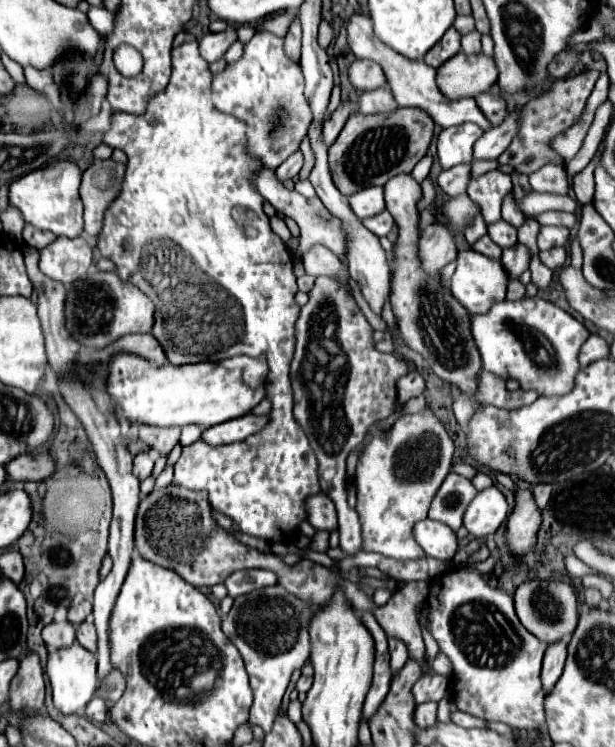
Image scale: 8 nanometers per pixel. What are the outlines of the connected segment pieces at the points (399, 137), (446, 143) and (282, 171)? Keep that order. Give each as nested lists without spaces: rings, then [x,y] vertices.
[[[396,109],[380,115],[354,113],[338,139],[328,147],[330,173],[342,195],[352,195],[368,185],[384,185],[400,173],[410,173],[426,155],[432,141],[434,121],[422,109]]]
[[[464,123],[458,127],[442,129],[438,135],[438,159],[442,169],[450,169],[460,163],[470,163],[474,143],[482,137],[482,129],[476,123]]]
[[[296,151],[296,153],[292,153],[278,169],[276,169],[276,175],[278,175],[278,179],[292,179],[292,177],[296,177],[298,175],[298,171],[302,169],[302,165],[304,165],[304,157],[302,157],[302,151]]]

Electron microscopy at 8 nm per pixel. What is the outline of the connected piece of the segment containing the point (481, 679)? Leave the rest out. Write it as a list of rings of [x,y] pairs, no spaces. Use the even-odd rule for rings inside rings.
[[[452,569],[432,583],[428,597],[428,627],[438,647],[452,661],[452,701],[456,709],[486,721],[502,721],[514,729],[536,729],[544,725],[544,689],[540,683],[542,655],[546,643],[524,629],[514,613],[514,601],[506,591],[490,587],[478,571]]]

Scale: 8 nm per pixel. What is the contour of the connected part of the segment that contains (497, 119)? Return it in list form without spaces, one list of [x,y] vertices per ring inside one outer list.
[[[482,93],[476,97],[476,103],[480,107],[480,111],[486,115],[486,119],[490,121],[490,125],[500,125],[502,119],[508,113],[506,101],[500,95],[492,95],[492,93]]]

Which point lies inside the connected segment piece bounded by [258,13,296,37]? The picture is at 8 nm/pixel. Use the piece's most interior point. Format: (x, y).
(279, 25)

